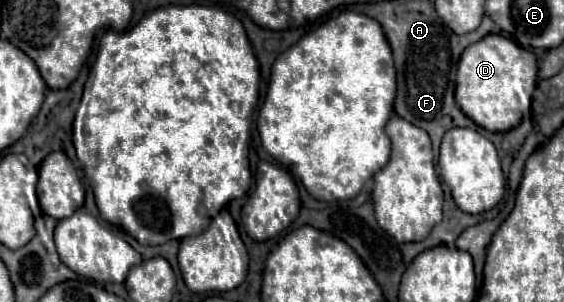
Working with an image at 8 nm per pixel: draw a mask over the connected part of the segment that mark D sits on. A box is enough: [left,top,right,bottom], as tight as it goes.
[456,34,538,132]

